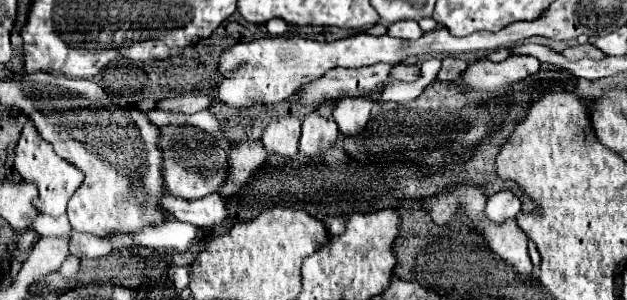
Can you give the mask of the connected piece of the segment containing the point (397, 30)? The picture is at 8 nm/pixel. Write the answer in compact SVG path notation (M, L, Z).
M398 21L388 25L388 35L398 39L418 39L422 31L416 21Z

